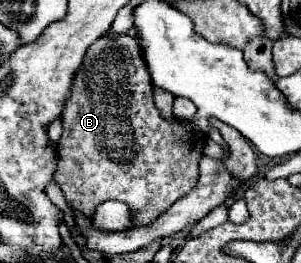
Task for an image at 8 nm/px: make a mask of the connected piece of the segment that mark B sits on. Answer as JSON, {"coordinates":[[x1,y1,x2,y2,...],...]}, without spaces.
{"coordinates":[[104,35,88,47,62,113,64,133,58,141,58,169,54,173,54,181,60,185,76,215,80,213,90,219,100,203,122,201,132,211,134,225,130,229,146,227,148,223,154,223,174,201,188,195,188,191,192,191,198,183,198,161,202,157,206,137,188,121,170,123,162,119,160,111,154,107,152,93,154,87,148,69,144,67,140,45,132,35]]}

